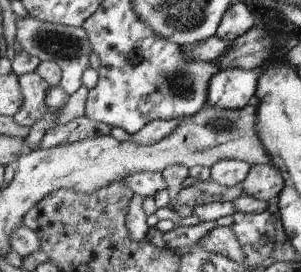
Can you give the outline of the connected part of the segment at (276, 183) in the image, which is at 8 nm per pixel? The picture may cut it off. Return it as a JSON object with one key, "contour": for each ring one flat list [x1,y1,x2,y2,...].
{"contour":[[270,162,251,166,242,186,243,192,248,196,254,196,261,201,272,202,285,188,285,180,282,172]]}

